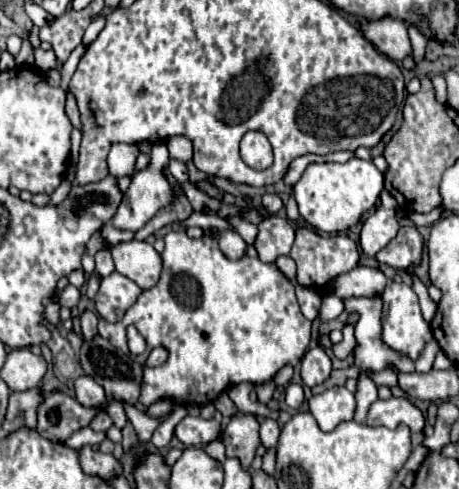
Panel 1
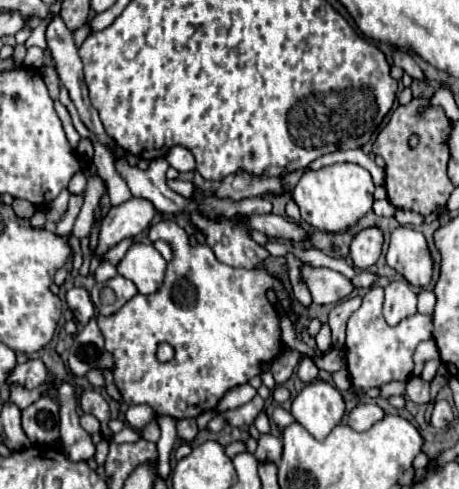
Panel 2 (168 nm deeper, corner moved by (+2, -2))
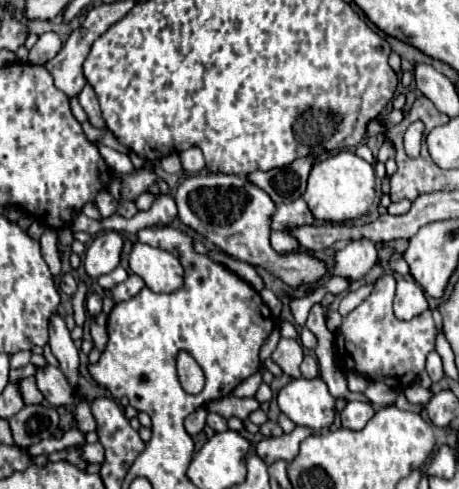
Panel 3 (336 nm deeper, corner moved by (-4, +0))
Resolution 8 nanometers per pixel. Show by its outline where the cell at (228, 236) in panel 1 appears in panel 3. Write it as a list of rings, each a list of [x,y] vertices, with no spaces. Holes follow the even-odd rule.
[[[199,174],[185,178],[175,190],[175,204],[179,208],[179,220],[205,236],[211,244],[215,244],[221,252],[229,254],[247,264],[257,264],[267,268],[271,274],[279,276],[289,288],[305,288],[315,284],[327,276],[325,266],[305,252],[291,252],[287,256],[279,256],[271,244],[271,214],[275,212],[275,202],[267,196],[267,192],[259,190],[253,182],[241,176],[227,174]]]

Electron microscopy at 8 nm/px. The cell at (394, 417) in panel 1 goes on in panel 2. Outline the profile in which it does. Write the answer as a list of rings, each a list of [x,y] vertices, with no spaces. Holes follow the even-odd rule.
[[[365,402],[365,404],[357,404],[349,416],[347,416],[347,424],[353,428],[353,430],[369,430],[375,422],[383,420],[385,418],[385,412],[377,406],[377,404],[371,404],[371,402]]]

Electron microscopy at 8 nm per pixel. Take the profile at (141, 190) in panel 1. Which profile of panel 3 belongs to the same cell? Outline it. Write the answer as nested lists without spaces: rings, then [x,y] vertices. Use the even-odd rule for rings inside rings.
[[[107,232],[105,236],[95,236],[85,252],[85,272],[89,278],[97,280],[119,266],[119,254],[123,248],[123,238],[117,232]]]

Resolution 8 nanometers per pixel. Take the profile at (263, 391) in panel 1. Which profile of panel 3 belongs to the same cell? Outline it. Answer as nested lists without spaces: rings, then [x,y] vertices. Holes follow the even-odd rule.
[[[229,394],[225,398],[219,398],[219,400],[213,400],[213,402],[207,404],[209,412],[215,412],[215,414],[219,414],[223,418],[237,416],[241,420],[245,420],[257,408],[259,408],[259,402],[255,398],[235,398],[233,394]]]

